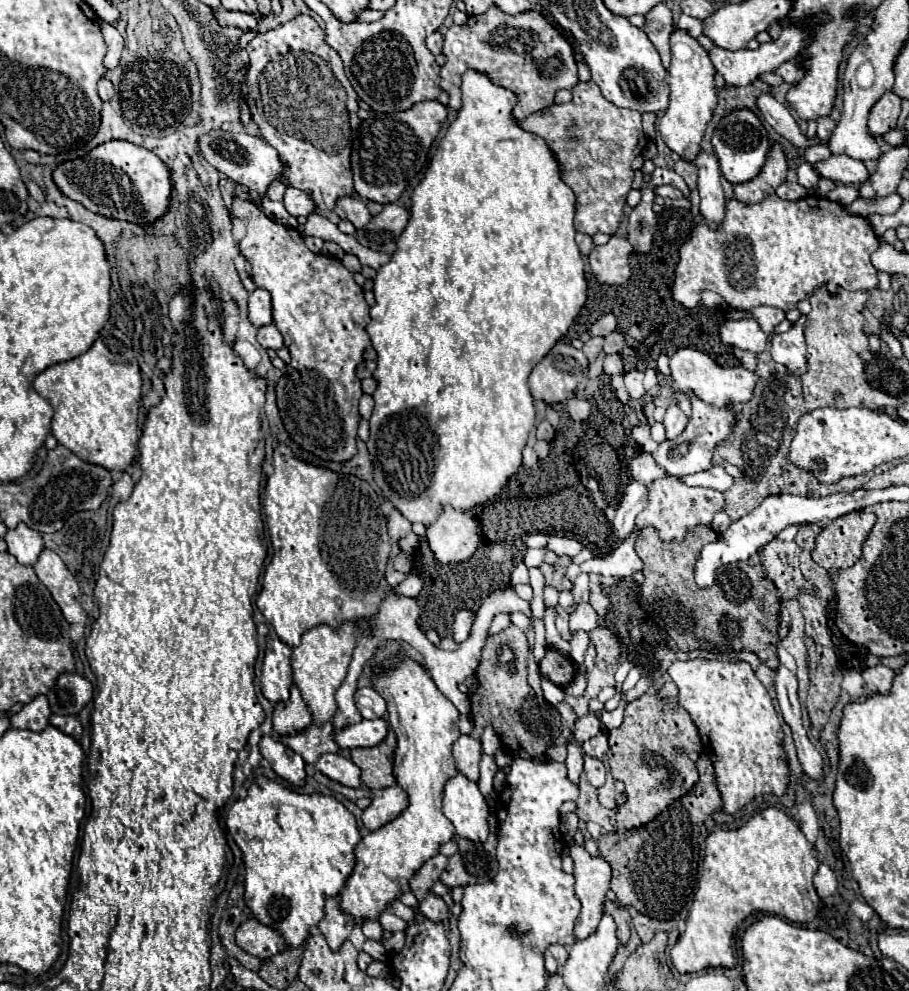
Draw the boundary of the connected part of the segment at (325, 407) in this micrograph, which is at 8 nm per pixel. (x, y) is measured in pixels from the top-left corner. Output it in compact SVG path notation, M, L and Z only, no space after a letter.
M238 196L234 198L230 210L246 224L246 236L240 242L240 252L252 264L252 280L256 282L256 286L272 294L274 324L284 336L284 344L292 356L290 366L296 370L288 372L294 380L294 388L277 390L277 385L275 387L276 406L280 410L284 428L302 450L314 454L316 458L346 462L356 454L356 428L362 418L358 412L362 388L360 380L356 378L356 366L362 362L364 350L370 348L370 338L366 338L370 306L364 300L364 292L338 258L310 252L298 230L272 222L260 208Z

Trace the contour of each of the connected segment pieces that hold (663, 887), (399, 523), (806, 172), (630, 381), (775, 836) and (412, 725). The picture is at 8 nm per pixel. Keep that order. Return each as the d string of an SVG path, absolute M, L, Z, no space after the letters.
M700 754L696 760L696 768L700 772L698 784L680 800L676 800L672 806L668 806L662 814L658 814L652 822L648 822L642 828L622 832L622 834L604 834L598 840L600 856L610 864L612 868L612 882L610 888L616 894L616 902L624 908L634 908L636 912L654 918L654 920L672 920L690 900L694 886L696 886L696 868L698 868L698 832L704 826L704 822L722 808L722 798L716 788L716 776L712 774L712 762L706 754Z
M392 510L390 520L388 520L388 532L390 532L392 540L398 542L400 538L404 538L406 534L412 532L412 524L406 522L406 518L402 518L402 514L398 514L398 510Z
M800 164L798 168L796 168L796 172L798 172L798 184L800 186L804 186L806 190L810 190L810 188L814 188L816 184L818 184L818 180L820 180L820 176L812 170L812 166L810 164Z
M630 370L628 374L624 374L624 384L626 384L632 400L640 400L646 394L642 380L644 380L644 372L640 372L640 370Z
M766 808L754 818L750 818L738 830L716 830L706 838L706 856L701 864L698 888L686 920L686 930L674 944L670 958L680 974L694 974L706 968L734 968L738 960L734 958L732 938L738 926L748 920L754 912L774 914L792 924L808 924L814 920L820 898L814 890L812 876L818 870L818 852L804 838L802 830L780 810Z
M404 660L400 666L392 666L390 672L380 674L374 680L374 690L386 700L388 704L388 722L398 738L396 746L396 756L394 756L394 776L398 786L402 786L410 798L408 808L392 822L376 830L374 834L366 834L360 844L356 846L356 866L346 882L346 886L340 892L340 910L350 914L356 924L368 922L368 920L378 920L386 908L398 900L402 892L410 890L410 878L418 872L418 868L436 856L440 852L440 846L450 842L454 836L454 826L450 826L450 820L442 814L442 794L444 794L444 784L448 778L456 776L456 766L452 758L452 744L460 738L458 732L458 710L456 706L436 688L428 672L412 662Z

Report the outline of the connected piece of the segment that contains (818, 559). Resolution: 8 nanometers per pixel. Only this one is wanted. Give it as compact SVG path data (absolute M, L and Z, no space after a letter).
M850 512L836 518L816 536L812 560L826 570L850 568L860 558L862 542L874 522L874 514L866 512Z

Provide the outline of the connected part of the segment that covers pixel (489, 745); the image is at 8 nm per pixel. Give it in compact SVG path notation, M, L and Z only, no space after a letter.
M486 726L484 734L480 738L480 744L482 744L482 752L488 756L494 756L500 750L500 738L494 734L492 726Z

